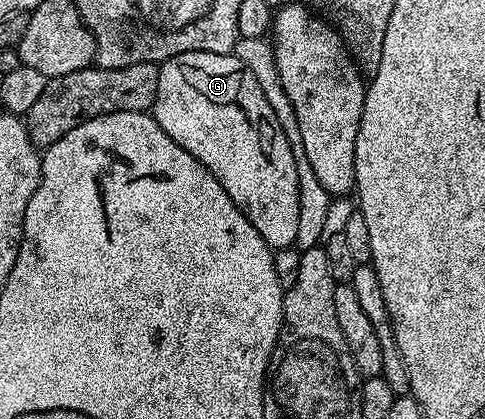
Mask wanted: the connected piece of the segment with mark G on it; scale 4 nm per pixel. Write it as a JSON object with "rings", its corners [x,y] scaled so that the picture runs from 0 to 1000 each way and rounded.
{"rings":[[[379,124],[326,158],[318,284],[478,468],[487,496],[503,506],[511,535],[544,563],[565,597],[606,587],[619,518],[619,449],[610,420],[610,382],[569,286],[569,267],[553,251],[544,210],[528,200],[528,181],[482,126]]]}

